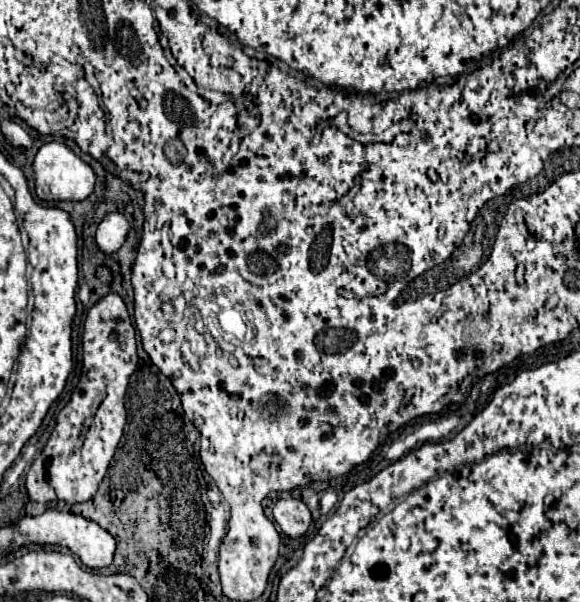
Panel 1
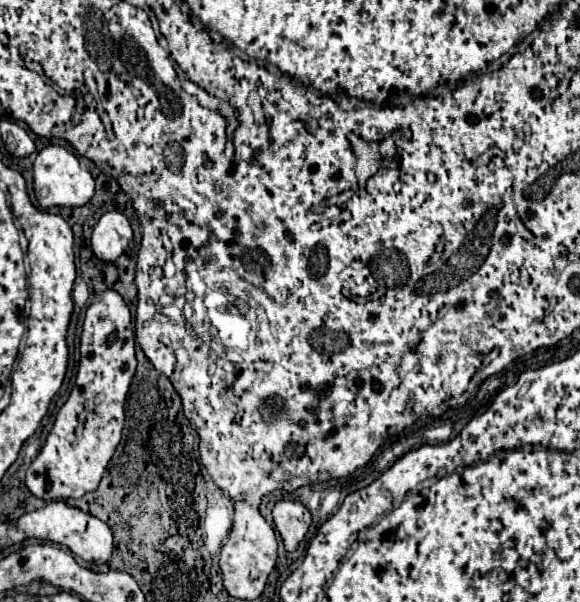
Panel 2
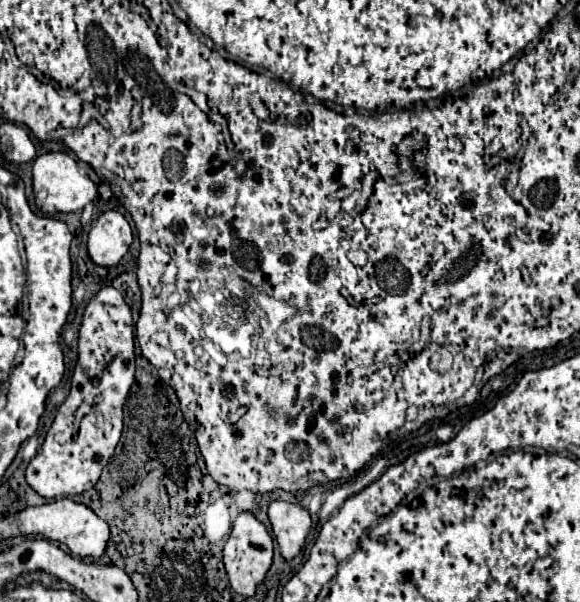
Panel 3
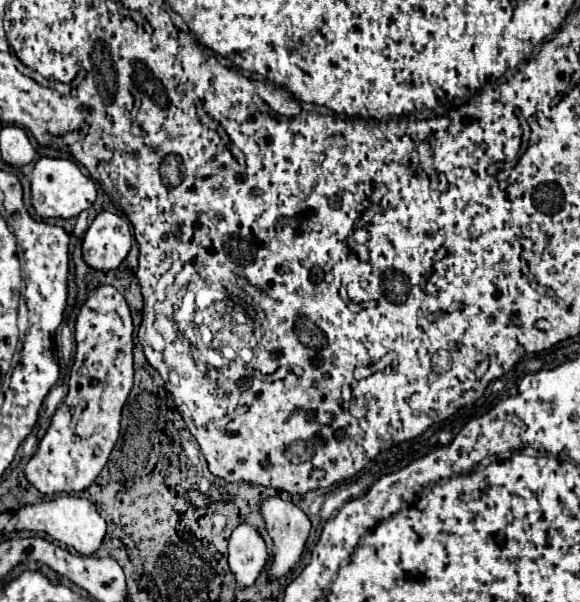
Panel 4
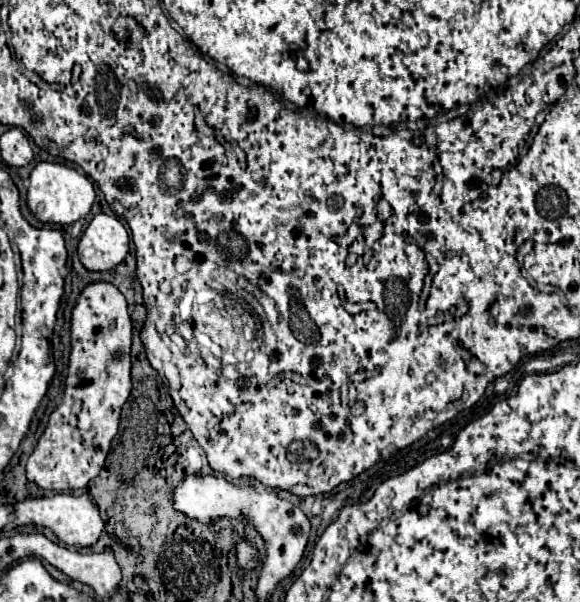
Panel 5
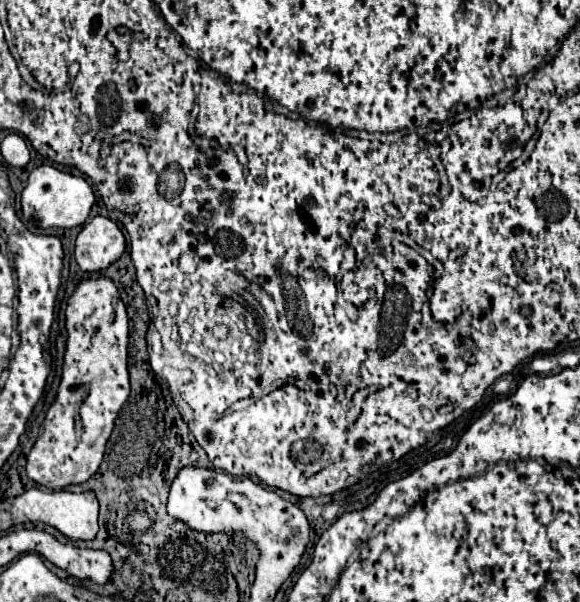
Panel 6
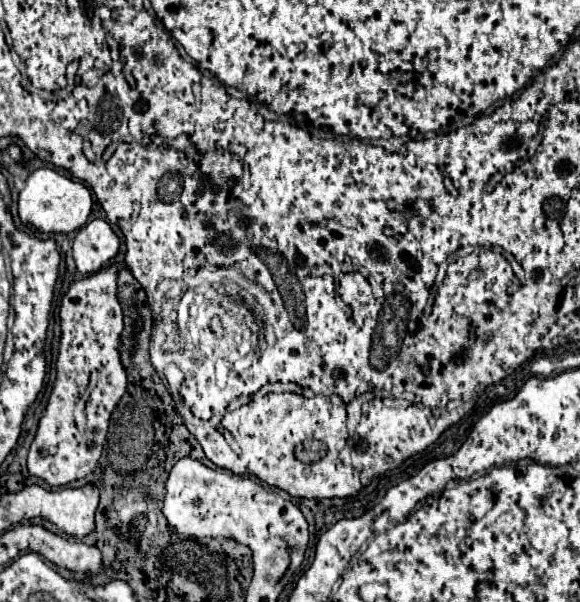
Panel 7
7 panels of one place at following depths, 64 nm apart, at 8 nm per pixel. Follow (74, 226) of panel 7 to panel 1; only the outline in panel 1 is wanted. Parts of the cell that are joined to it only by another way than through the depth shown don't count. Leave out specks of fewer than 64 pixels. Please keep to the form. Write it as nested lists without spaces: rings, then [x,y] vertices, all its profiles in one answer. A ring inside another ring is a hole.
[[[48,142],[40,146],[34,156],[36,174],[36,196],[40,200],[84,200],[94,192],[94,170],[80,156],[76,156],[64,142]]]

